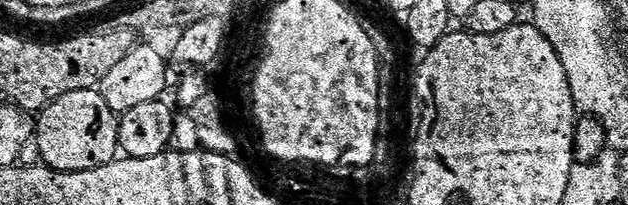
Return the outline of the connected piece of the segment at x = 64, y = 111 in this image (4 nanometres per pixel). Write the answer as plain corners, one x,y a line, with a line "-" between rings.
97,90
68,93
57,99
55,103
50,103
37,116
36,143
38,139
38,151
42,154
41,162
53,171
91,171
97,167
106,167
120,155
119,126
119,116

